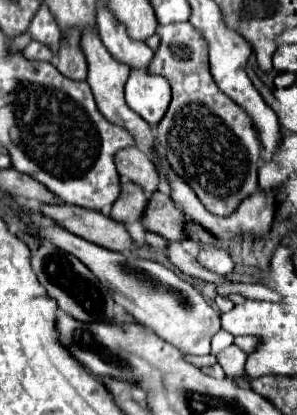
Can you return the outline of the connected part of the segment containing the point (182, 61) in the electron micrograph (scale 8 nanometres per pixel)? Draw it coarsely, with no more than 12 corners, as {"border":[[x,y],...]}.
{"border":[[159,24],[149,68],[173,100],[157,126],[171,168],[227,216],[255,192],[263,152],[221,114],[207,42]]}

